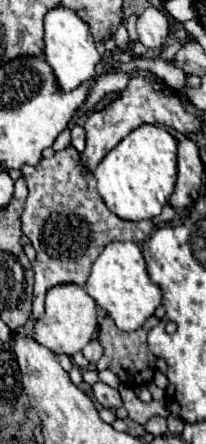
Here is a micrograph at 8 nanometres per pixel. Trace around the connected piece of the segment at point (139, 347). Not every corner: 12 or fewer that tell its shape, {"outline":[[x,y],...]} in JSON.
{"outline":[[105,317],[97,371],[109,369],[131,387],[151,383],[157,357],[147,325],[125,333]]}

